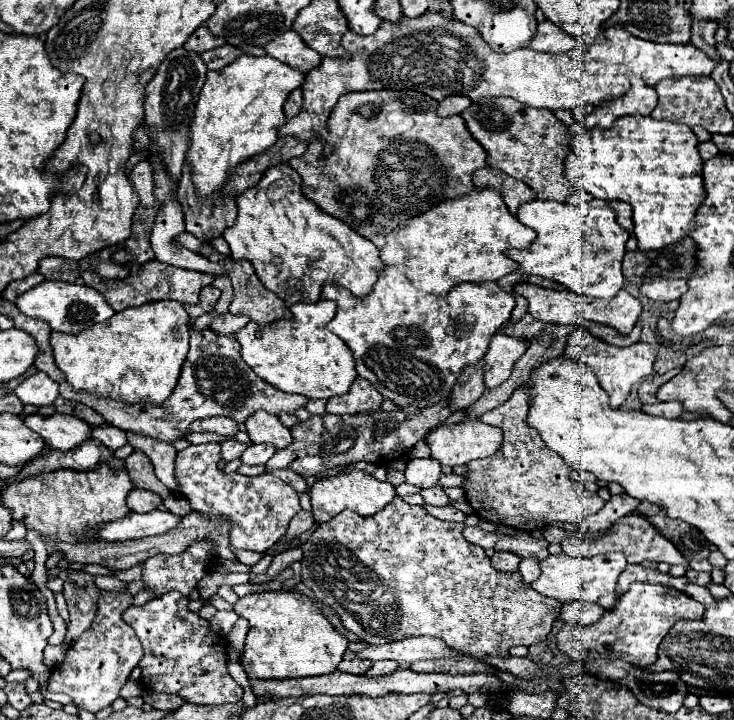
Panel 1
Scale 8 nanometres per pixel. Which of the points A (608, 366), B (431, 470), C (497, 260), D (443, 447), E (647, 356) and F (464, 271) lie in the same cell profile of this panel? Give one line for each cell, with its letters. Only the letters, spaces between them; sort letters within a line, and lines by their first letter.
A E
B
C F
D

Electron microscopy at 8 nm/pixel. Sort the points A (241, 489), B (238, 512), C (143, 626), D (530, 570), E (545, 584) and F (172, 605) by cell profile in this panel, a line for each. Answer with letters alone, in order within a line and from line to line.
A B
C F
D
E

